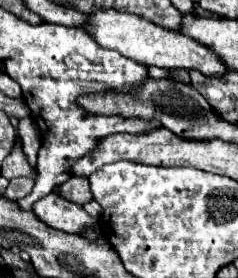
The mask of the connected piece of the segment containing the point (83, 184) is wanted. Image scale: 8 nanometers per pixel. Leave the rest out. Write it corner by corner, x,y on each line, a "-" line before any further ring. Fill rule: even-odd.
72,177
68,179
68,183
62,183
56,193
76,205
86,205
88,201
92,201
92,193
90,193
90,185
86,177

